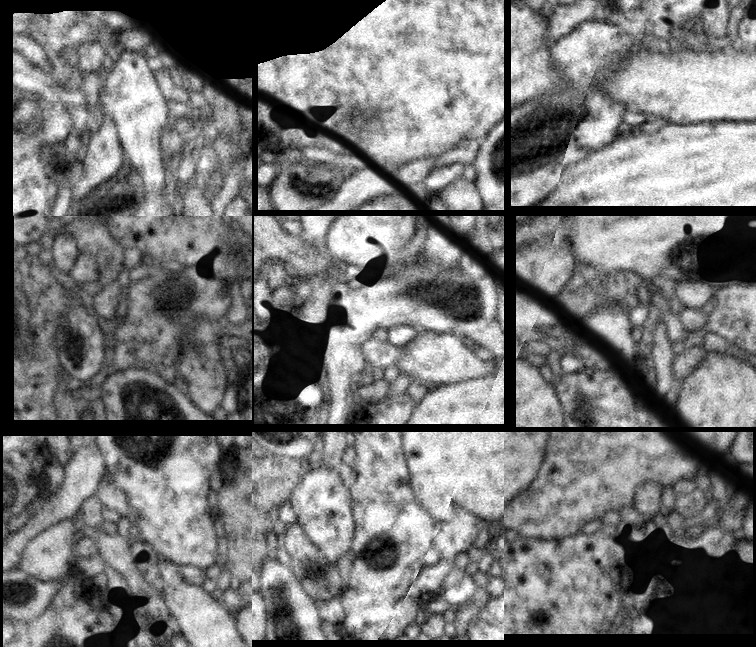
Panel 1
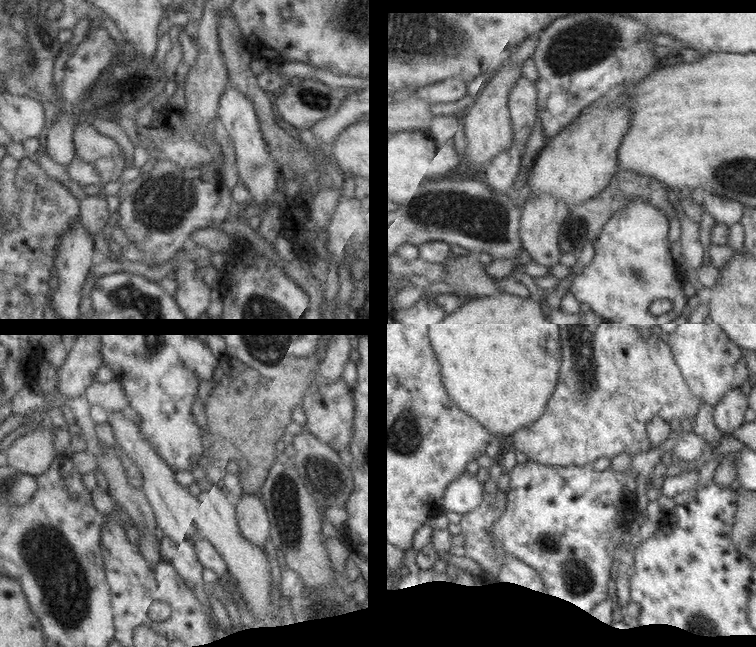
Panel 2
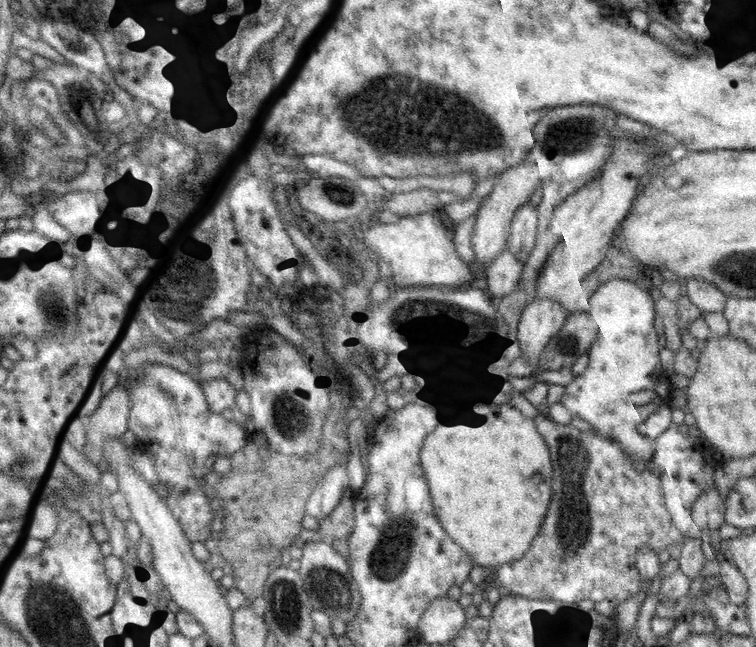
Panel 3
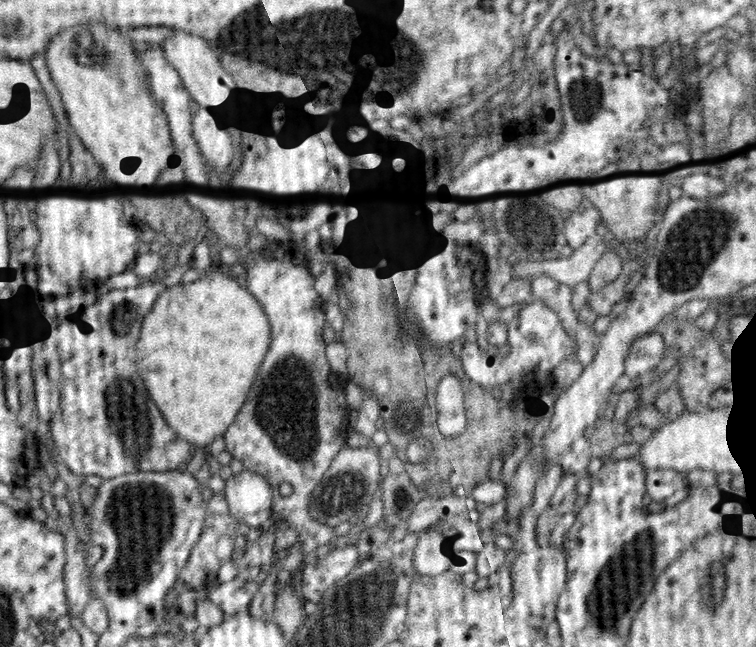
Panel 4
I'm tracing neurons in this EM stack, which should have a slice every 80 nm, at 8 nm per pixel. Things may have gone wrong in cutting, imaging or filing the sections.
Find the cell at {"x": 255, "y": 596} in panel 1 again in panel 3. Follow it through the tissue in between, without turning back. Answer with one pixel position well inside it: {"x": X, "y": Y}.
{"x": 249, "y": 630}

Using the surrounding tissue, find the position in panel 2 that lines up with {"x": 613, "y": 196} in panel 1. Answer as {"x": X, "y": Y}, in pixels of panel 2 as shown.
{"x": 655, "y": 118}

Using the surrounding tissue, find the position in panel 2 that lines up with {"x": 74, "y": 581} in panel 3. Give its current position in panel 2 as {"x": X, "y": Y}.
{"x": 65, "y": 513}

